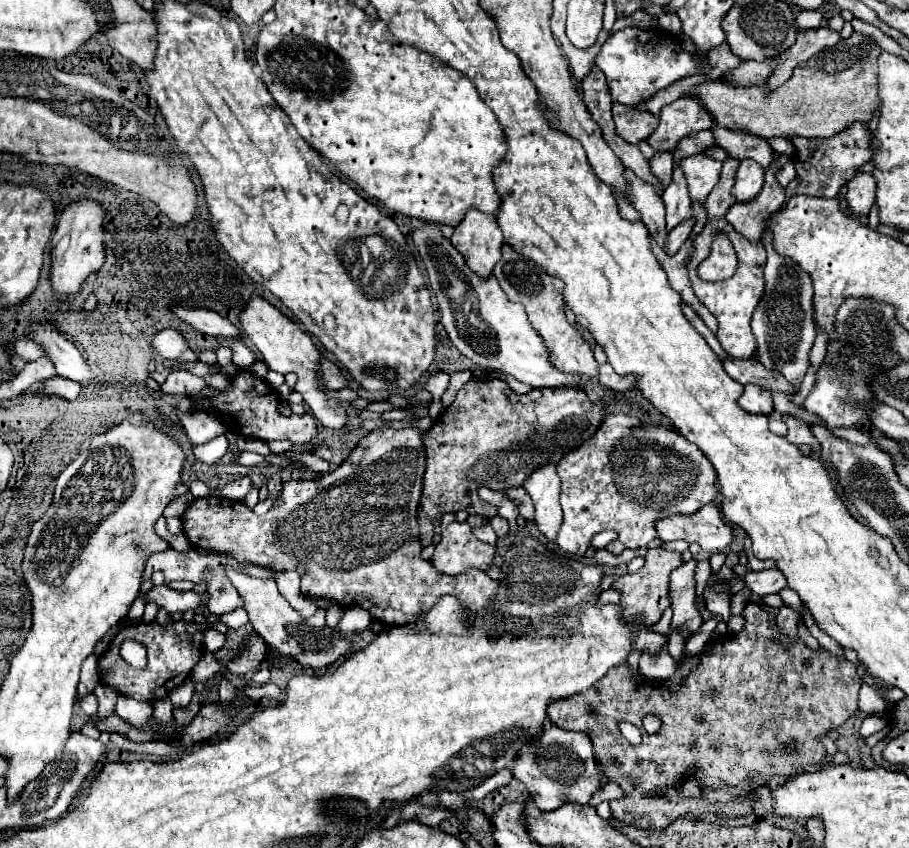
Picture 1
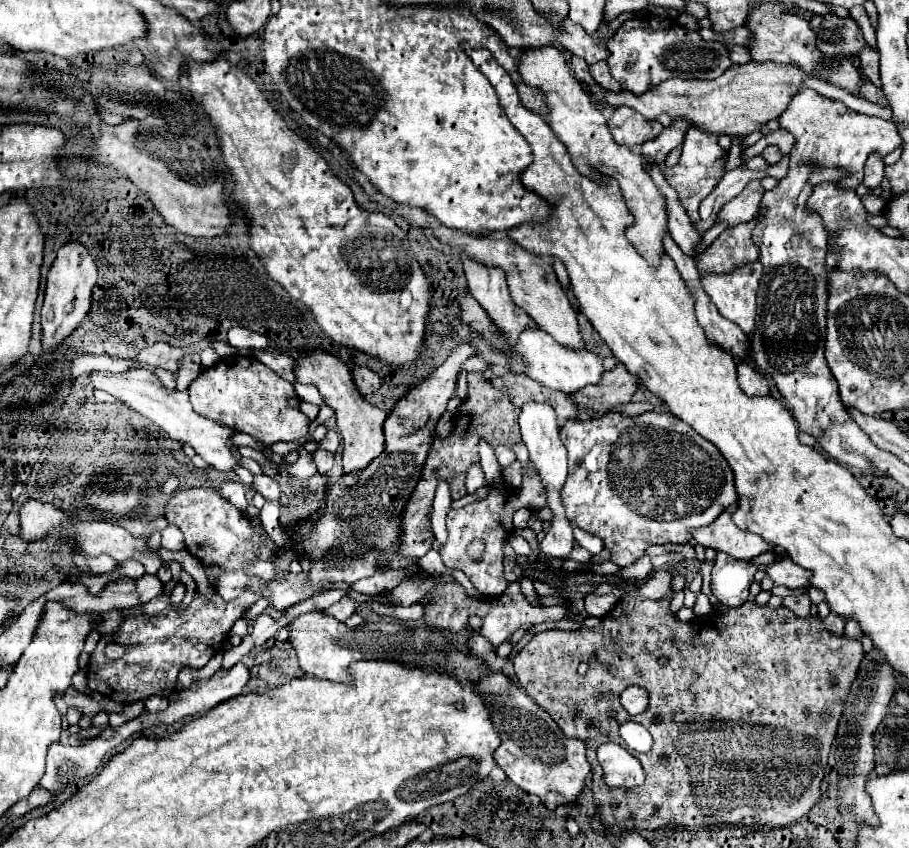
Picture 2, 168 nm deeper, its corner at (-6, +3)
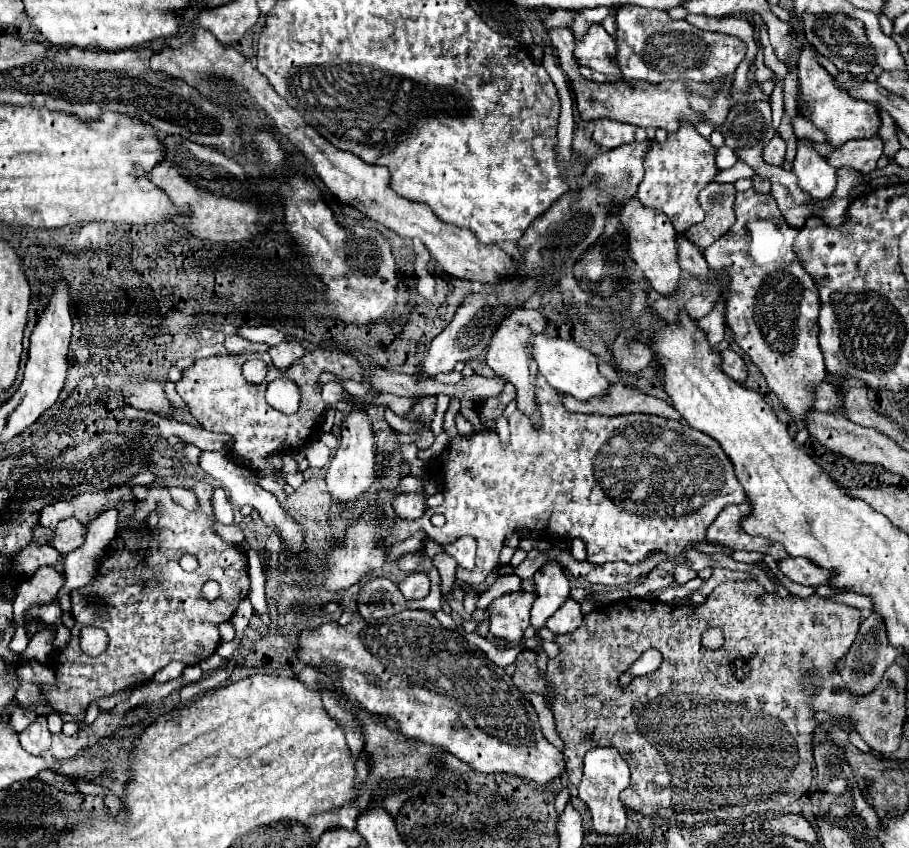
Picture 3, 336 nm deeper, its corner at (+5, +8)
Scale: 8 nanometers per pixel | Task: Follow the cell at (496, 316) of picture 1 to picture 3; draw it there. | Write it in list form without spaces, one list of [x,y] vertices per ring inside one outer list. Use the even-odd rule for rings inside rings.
[[[538,334],[532,342],[532,354],[538,364],[538,372],[544,374],[548,384],[558,392],[574,396],[580,402],[590,398],[602,398],[610,388],[610,382],[598,370],[598,358],[592,352],[576,346],[572,340]]]

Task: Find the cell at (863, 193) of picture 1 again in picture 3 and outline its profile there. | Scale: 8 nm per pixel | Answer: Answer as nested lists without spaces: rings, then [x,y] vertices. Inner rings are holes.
[[[880,136],[850,140],[840,146],[836,152],[828,156],[828,162],[834,160],[834,166],[854,166],[854,170],[862,170],[864,174],[876,168],[876,160],[884,152],[884,140]]]

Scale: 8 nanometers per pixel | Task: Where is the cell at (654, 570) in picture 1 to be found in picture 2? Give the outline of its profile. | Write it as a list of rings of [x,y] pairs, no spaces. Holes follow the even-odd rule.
[[[671,551],[669,557],[675,575],[671,591],[663,599],[651,601],[641,597],[637,583],[615,585],[621,591],[621,599],[601,625],[593,629],[579,627],[573,631],[551,629],[537,633],[513,659],[517,681],[531,699],[549,711],[567,737],[585,741],[593,771],[595,803],[605,807],[605,811],[637,813],[631,815],[631,819],[629,815],[621,815],[621,827],[701,829],[713,825],[791,825],[803,819],[821,797],[819,785],[825,777],[829,749],[859,671],[863,647],[859,641],[835,637],[825,631],[817,617],[799,619],[787,607],[769,609],[755,601],[745,601],[727,613],[711,613],[683,623],[671,613],[670,602],[675,593],[684,589],[685,557],[677,551]],[[659,657],[667,657],[667,665],[661,665]],[[579,663],[589,665],[587,675],[577,673]],[[629,685],[639,685],[649,693],[647,711],[635,717],[619,703],[621,693]],[[611,709],[617,711],[617,719],[607,717]],[[657,717],[661,717],[661,721],[657,721]],[[625,721],[637,721],[653,735],[653,749],[649,753],[635,753],[647,777],[641,787],[633,789],[607,787],[603,783],[603,767],[595,755],[603,743],[625,745],[619,735],[619,725]],[[711,729],[717,731],[717,735],[707,735]],[[785,797],[801,797],[801,807],[795,807],[793,801]]]

